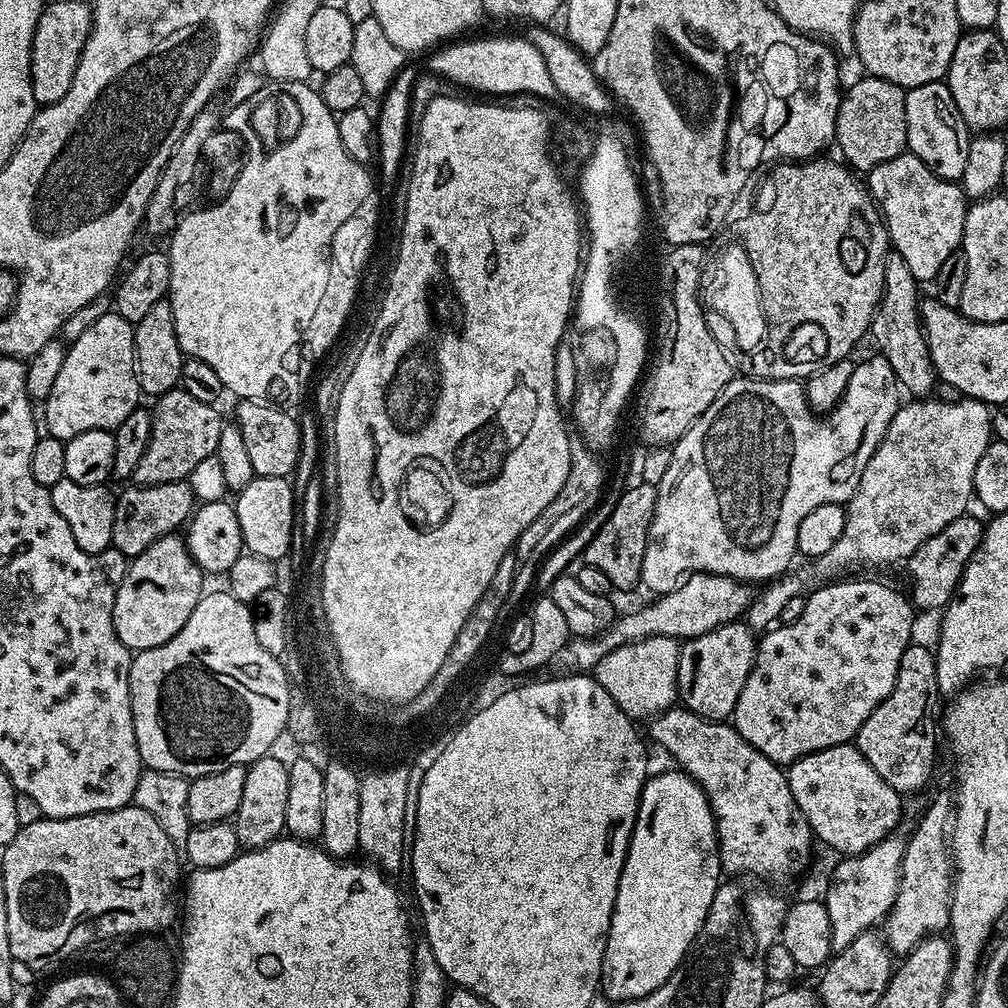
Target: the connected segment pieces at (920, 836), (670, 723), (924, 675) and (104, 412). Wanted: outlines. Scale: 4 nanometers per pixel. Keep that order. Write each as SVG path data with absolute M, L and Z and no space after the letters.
M940 792L917 822L912 837L907 837L904 856L900 860L900 885L882 924L882 935L897 957L907 956L927 936L943 933L948 927L954 875L950 855L950 821L953 816L953 793Z
M673 706L651 717L648 732L656 744L661 744L676 759L675 767L684 772L704 791L716 819L716 837L720 843L720 866L729 877L755 878L760 882L780 880L791 872L800 872L812 852L814 837L806 814L798 810L794 794L790 794L788 773L766 754L754 750L731 723L703 720L689 708Z
M919 642L909 644L906 654L902 654L902 662L898 662L898 678L894 682L894 690L890 690L887 698L872 711L870 718L862 722L854 741L856 748L866 758L866 762L870 762L874 770L878 770L882 782L890 782L890 786L894 786L896 792L901 794L916 792L932 776L932 767L936 764L940 699L942 699L942 693L938 686L935 651L929 645L927 648Z
M113 310L107 312L102 318L98 318L98 322L94 322L94 326L90 326L82 333L82 338L71 341L67 345L64 353L64 361L62 362L62 370L58 370L58 378L54 382L54 390L50 390L48 399L43 401L44 416L42 412L42 424L46 427L47 435L58 438L67 442L70 438L74 438L78 434L86 434L86 430L114 430L120 423L126 419L126 414L130 414L141 403L142 393L140 384L136 380L136 351L134 350L134 328L133 325L126 322L126 318L122 318Z

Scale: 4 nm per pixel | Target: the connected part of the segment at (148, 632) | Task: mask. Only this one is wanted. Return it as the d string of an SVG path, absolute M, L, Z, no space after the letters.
M173 534L158 538L142 554L131 557L128 571L118 586L112 621L118 638L129 650L162 646L174 638L186 626L186 618L190 618L206 591L205 573L197 566L189 545L178 537Z

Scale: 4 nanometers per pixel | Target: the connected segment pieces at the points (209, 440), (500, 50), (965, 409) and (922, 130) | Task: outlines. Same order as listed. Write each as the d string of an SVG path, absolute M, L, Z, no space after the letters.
M179 386L165 392L163 396L155 401L156 408L151 409L152 429L150 430L150 442L146 454L142 454L142 462L134 470L132 480L136 484L165 484L175 480L187 480L190 470L194 470L197 462L202 462L202 458L216 455L219 434L225 421L216 413L217 409L206 402L198 402L198 398L193 398L191 394L186 394L186 390Z
M523 35L520 36L492 36L489 40L464 40L461 44L459 42L448 42L443 45L439 50L433 51L432 57L428 60L427 71L435 76L439 76L441 80L447 82L449 85L457 84L460 88L473 88L476 92L493 92L493 97L504 98L500 96L516 96L519 92L525 92L528 96L556 96L556 87L554 82L550 79L550 74L546 70L546 62L542 62L542 54L538 54L536 46L528 41Z
M916 398L911 402L901 403L900 409L894 414L894 418L890 422L890 426L878 446L878 450L874 450L870 462L866 462L866 470L862 470L862 478L858 482L855 494L852 496L851 500L847 501L846 526L844 527L842 538L838 538L838 542L834 542L834 550L830 550L826 554L815 557L811 562L804 562L801 568L796 570L794 568L787 574L771 581L771 583L765 587L768 589L766 589L761 596L759 593L759 595L753 599L746 613L746 623L753 632L760 634L765 630L771 629L773 625L779 621L780 615L782 614L782 606L786 606L786 602L790 602L790 598L798 598L799 596L807 597L808 593L815 592L820 585L829 583L833 578L844 574L839 574L839 572L844 572L847 568L860 568L863 564L896 564L899 560L900 563L907 561L908 557L914 554L914 550L918 550L918 546L922 546L922 542L926 542L926 538L938 534L938 530L950 526L950 522L954 522L954 518L965 515L965 513L969 511L968 503L973 503L974 500L974 493L972 491L974 470L978 470L978 462L982 459L982 454L986 454L986 446L994 436L992 431L993 409L989 407L989 405L983 404L980 400L969 400L967 398L956 398L956 401L936 399L937 398Z
M935 80L926 86L905 91L907 151L913 152L938 178L953 182L963 181L966 158L970 158L970 129L958 114L958 106L947 83Z

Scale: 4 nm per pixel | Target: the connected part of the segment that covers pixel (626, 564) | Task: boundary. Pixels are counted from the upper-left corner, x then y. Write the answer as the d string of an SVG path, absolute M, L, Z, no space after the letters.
M636 482L636 485L625 487L619 493L613 512L593 536L593 540L585 546L582 553L583 563L602 570L606 578L610 578L613 589L628 592L640 584L642 574L642 558L646 558L646 542L650 534L650 526L654 522L654 506L658 502L656 485Z

